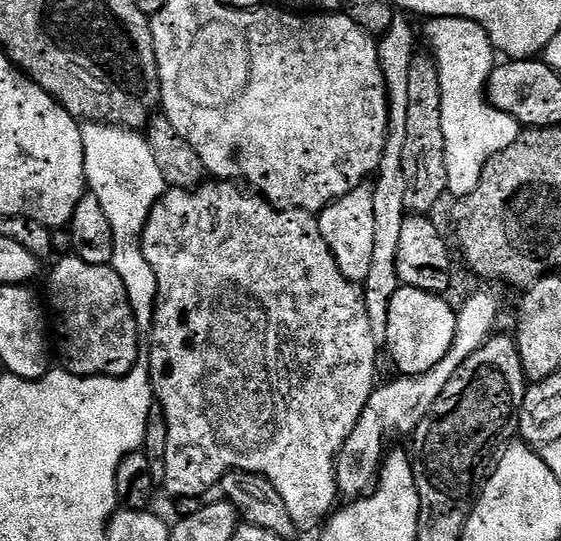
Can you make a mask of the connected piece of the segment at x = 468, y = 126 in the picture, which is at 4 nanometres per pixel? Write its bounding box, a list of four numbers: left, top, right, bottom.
[425,17,523,198]

